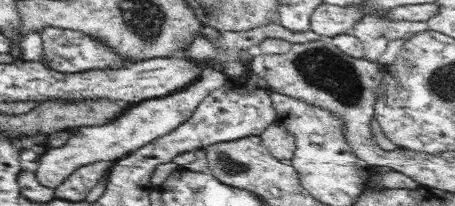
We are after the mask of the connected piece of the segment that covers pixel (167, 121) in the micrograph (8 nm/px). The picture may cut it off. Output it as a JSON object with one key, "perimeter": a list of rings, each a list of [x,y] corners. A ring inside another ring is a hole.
{"perimeter":[[[206,70],[196,81],[186,87],[164,97],[132,104],[122,115],[106,124],[71,128],[71,136],[64,145],[55,149],[47,148],[46,153],[39,157],[40,167],[35,172],[37,181],[48,189],[54,190],[82,166],[91,165],[94,162],[114,163],[124,159],[144,145],[158,140],[158,137],[174,131],[179,125],[188,121],[195,109],[199,107],[199,103],[204,101],[210,93],[223,88],[227,78],[228,74],[224,71]]]}

